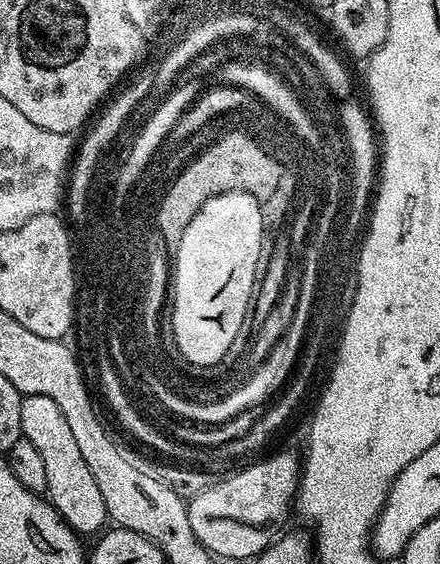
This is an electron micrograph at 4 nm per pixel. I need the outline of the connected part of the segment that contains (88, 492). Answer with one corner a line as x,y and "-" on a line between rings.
23,396
20,426
24,439
32,442
32,446
36,446
37,452
42,456
48,473
48,499
62,515
62,521
79,534
101,533
108,524
104,497
96,487
96,478
92,478
92,470
88,470
88,462
84,462
84,457
80,455
80,449
64,414
60,414
60,406
56,406
56,402
52,402
52,398
47,396

